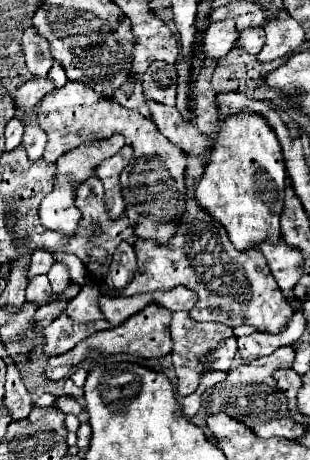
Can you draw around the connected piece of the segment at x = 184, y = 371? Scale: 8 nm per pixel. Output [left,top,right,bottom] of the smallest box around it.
[170,310,234,396]

